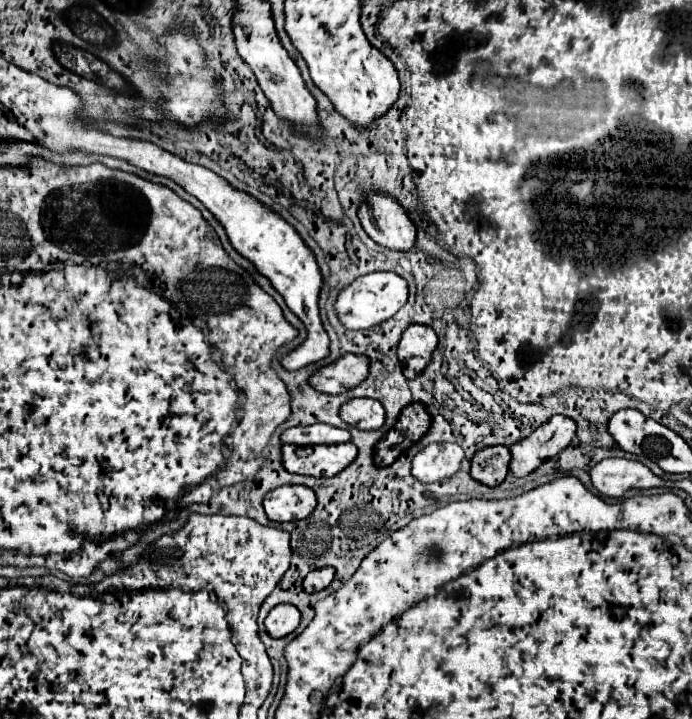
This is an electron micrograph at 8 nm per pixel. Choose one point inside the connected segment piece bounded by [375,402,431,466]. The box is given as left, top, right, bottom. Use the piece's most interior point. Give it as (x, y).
(413, 422)

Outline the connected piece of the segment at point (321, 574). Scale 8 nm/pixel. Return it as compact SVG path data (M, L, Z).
M331 566L317 568L317 570L313 570L313 572L309 572L309 574L305 576L305 580L303 580L303 590L305 590L307 594L315 594L315 592L327 588L327 586L331 584L333 576L335 576L335 570L331 570Z

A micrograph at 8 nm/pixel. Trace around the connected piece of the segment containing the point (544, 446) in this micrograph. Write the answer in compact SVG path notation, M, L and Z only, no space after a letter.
M551 416L527 438L515 442L511 450L509 470L513 476L531 474L541 462L557 456L575 438L575 422L567 416Z

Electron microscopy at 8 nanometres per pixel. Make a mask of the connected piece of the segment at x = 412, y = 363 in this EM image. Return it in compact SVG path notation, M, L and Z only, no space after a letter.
M411 324L399 340L397 358L401 362L403 374L411 380L415 378L429 362L431 354L437 348L437 334L429 326Z

